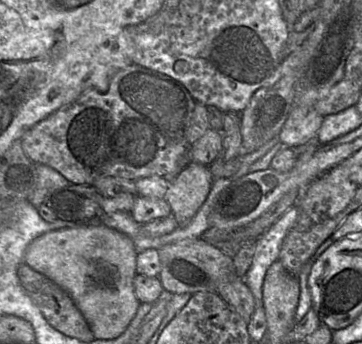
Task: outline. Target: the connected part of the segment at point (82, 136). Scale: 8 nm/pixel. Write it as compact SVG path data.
M134 63L117 71L106 91L86 89L74 102L32 126L19 140L23 151L34 163L53 168L73 184L89 186L101 177L136 181L158 176L169 181L174 179L188 162L191 145L186 135L195 102L188 90L175 79Z

